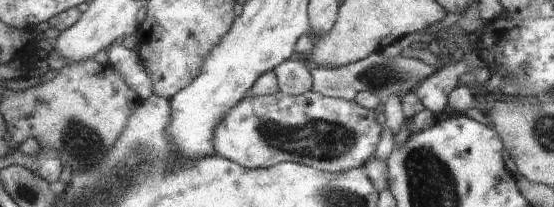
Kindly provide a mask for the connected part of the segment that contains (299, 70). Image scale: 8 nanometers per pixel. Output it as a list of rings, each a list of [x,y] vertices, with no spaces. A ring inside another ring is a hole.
[[[287,59],[281,62],[274,69],[281,92],[286,95],[302,95],[311,91],[312,78],[309,68],[299,60]]]

